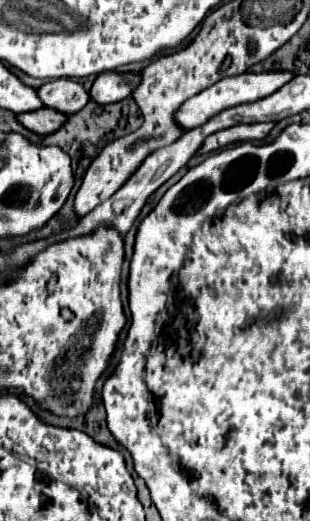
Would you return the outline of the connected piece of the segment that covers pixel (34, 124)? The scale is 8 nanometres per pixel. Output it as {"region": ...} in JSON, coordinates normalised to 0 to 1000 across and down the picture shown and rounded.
{"region":[[[132,207],[113,215],[55,219],[55,230],[87,250],[106,250],[132,261],[152,261],[152,257],[171,257],[177,250],[190,250],[203,242],[203,234],[216,230],[216,219],[190,219],[184,211],[165,211],[165,207]]]}

